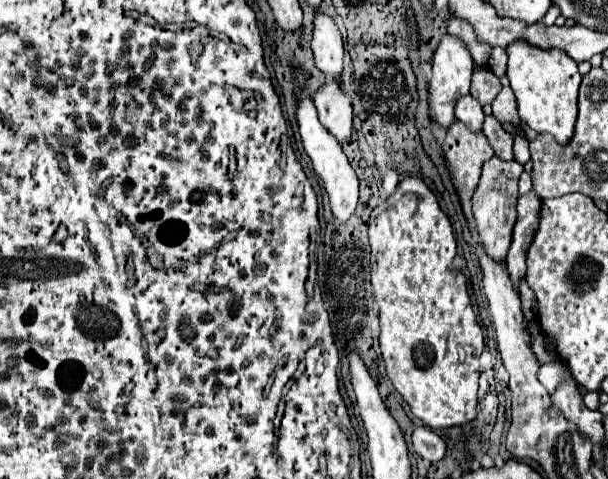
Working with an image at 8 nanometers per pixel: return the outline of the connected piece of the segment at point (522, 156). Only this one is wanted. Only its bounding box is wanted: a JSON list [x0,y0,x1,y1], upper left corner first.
[503,125,531,165]

